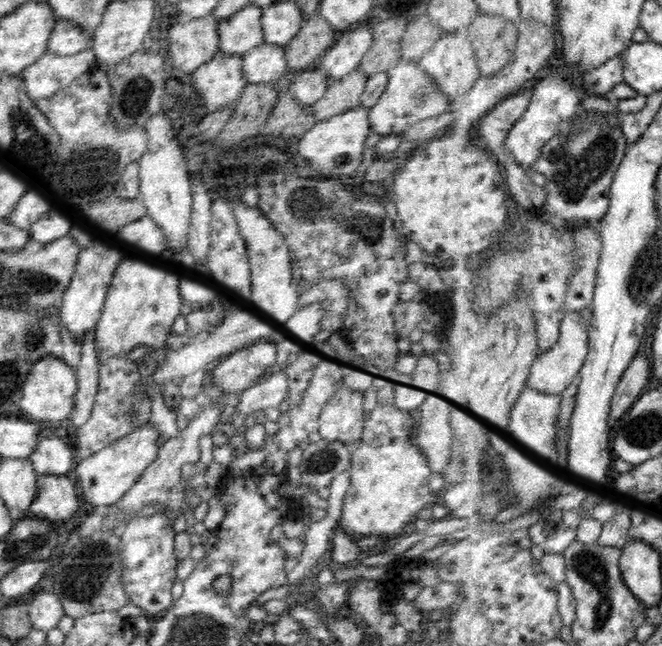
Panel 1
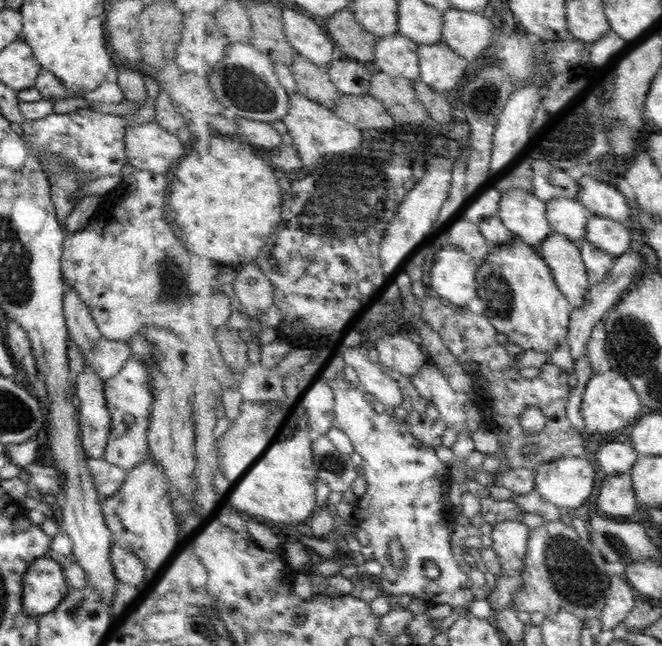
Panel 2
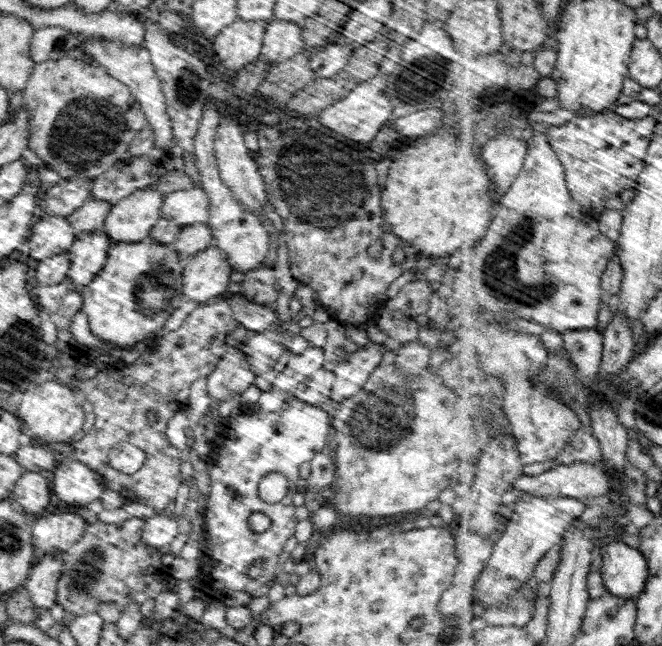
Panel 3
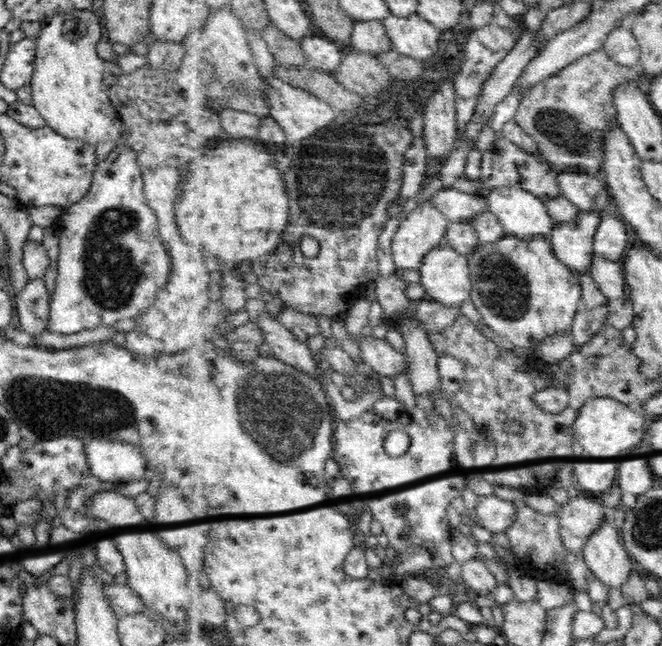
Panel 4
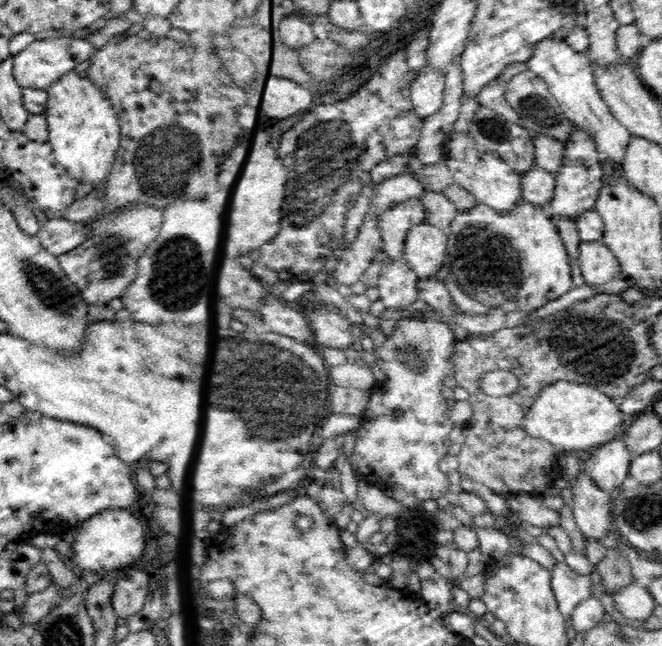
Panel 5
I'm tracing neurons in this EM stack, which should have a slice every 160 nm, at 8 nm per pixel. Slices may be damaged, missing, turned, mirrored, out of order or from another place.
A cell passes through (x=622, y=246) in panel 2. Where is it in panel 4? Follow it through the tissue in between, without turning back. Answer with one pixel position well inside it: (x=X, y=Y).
(x=611, y=242)

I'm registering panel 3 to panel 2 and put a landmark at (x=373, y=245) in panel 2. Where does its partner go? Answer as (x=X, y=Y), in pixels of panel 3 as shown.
(x=299, y=234)

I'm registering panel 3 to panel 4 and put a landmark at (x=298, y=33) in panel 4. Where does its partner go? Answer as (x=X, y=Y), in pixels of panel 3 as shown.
(x=363, y=30)

